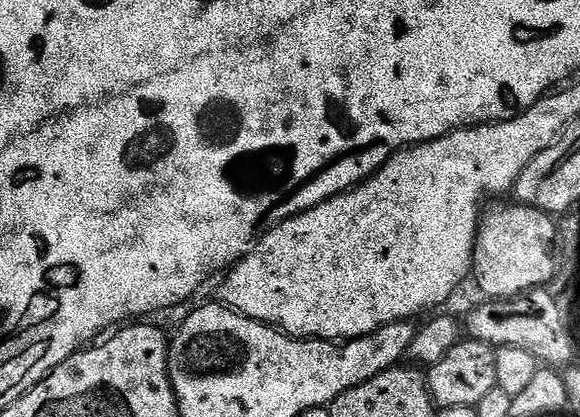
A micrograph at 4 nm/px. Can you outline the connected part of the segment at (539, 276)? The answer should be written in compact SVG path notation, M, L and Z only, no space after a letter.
M495 205L482 214L479 231L475 235L475 259L473 262L473 281L479 284L484 298L493 301L506 301L513 297L522 297L533 289L550 286L555 274L556 254L553 250L557 245L557 225L552 214L534 209L532 205Z

